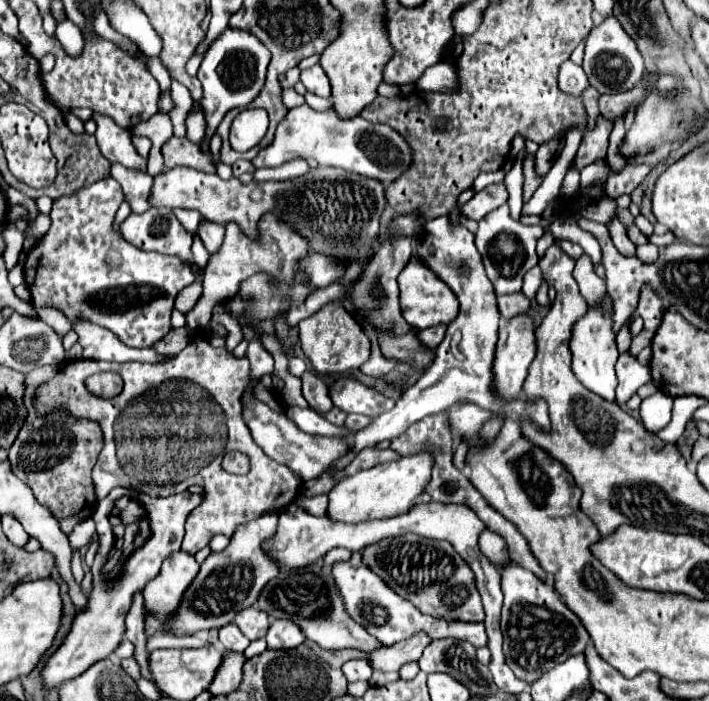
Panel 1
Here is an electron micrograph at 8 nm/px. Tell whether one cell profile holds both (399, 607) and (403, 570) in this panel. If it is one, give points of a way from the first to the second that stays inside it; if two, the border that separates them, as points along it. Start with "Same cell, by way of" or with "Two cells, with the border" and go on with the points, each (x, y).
Two cells, with the border (375, 574), (381, 577), (391, 590), (394, 590), (401, 598), (411, 602), (413, 606), (417, 607), (417, 610), (421, 611), (421, 614), (426, 615)

